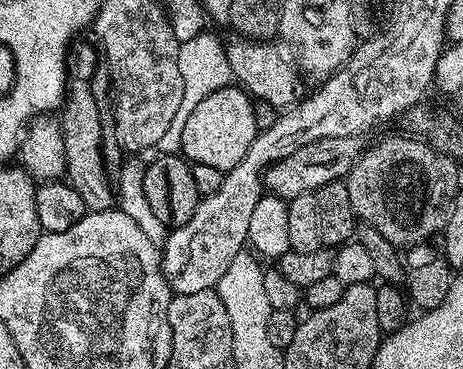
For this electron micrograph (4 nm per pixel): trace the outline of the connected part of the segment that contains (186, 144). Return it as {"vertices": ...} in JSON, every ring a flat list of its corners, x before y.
{"vertices":[[232,83,226,85,223,89,206,93,198,99,196,106,191,110,188,121,185,122,185,131,181,131,181,153,182,156,194,164,205,163,209,167,217,167,228,171,236,167,237,163,241,163,256,132,255,101,246,89]]}

